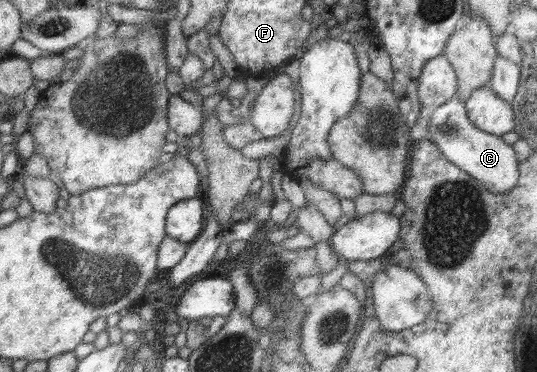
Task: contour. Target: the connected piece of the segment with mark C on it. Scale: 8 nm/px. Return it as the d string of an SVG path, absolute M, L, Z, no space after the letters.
M460 99L448 100L436 108L430 116L427 130L427 140L440 148L444 158L479 180L490 192L508 193L518 183L520 178L519 161L512 145L506 144L500 136L494 136L490 132L484 132L477 128L469 120L465 102Z

